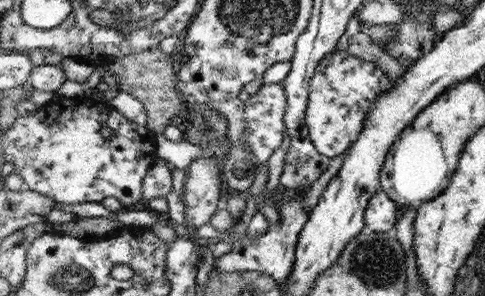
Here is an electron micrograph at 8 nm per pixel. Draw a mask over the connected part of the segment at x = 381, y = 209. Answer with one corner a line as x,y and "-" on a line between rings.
381,188
374,197
369,200
369,206
365,210
365,226
367,232
388,232
395,227
400,214
400,206
386,195

